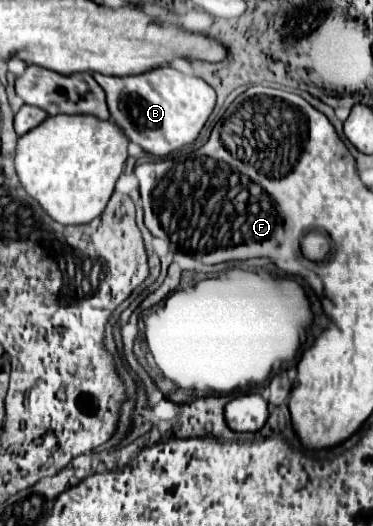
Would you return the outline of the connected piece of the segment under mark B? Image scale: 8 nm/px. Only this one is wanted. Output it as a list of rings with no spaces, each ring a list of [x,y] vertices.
[[[170,66],[152,68],[134,76],[94,74],[94,78],[106,92],[114,124],[122,128],[130,142],[142,146],[154,156],[166,156],[172,150],[194,142],[216,102],[216,92],[208,82],[200,76],[182,74]]]

